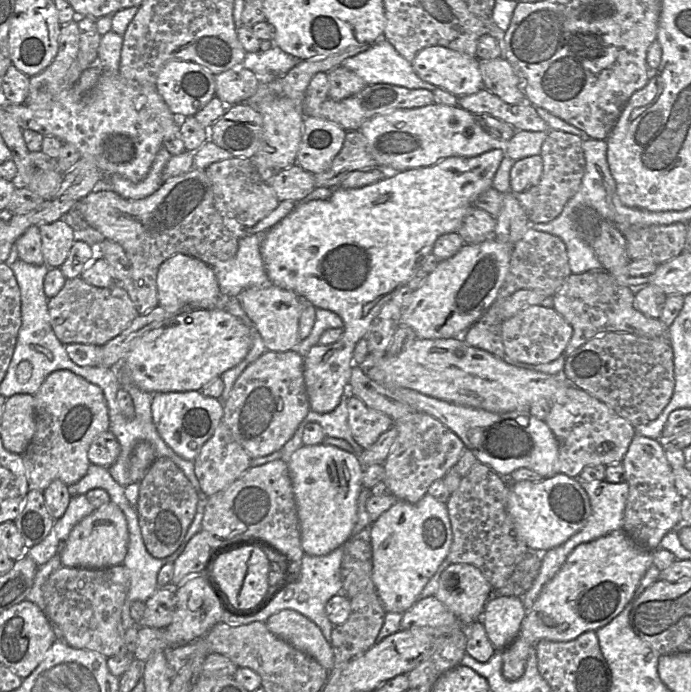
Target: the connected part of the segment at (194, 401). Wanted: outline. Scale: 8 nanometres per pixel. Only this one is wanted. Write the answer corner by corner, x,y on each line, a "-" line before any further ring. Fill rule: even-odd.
186,391
186,392
160,392
160,393
154,393
153,401
152,401
152,420
153,423
161,436
161,438
164,440
164,442
180,457
193,461
198,456
202,446
205,444
205,442
213,435
215,429
217,426
223,422
223,415
224,415
224,404
221,401
221,399
216,399
212,397
205,396
201,391
-
195,442
197,444
196,449
192,449
190,447
190,443

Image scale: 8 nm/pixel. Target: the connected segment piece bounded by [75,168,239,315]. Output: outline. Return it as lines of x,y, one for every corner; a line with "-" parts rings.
204,170
191,171
168,179
152,195
138,200
126,199
111,190
91,191
75,204
75,208
89,226
98,230
105,239
119,243
131,263
130,276
119,282
127,291
139,315
156,308
158,303
157,275
161,264
176,254
195,257
214,266
228,261
238,250
239,239
224,225
223,219
214,206
214,196
209,178

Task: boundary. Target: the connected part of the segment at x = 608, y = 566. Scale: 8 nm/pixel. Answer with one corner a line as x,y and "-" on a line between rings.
623,529
575,547
559,571
542,588
532,608
522,620
519,636
531,644
540,640
565,642
582,633
605,626
632,600
645,572
653,564
653,550
636,543

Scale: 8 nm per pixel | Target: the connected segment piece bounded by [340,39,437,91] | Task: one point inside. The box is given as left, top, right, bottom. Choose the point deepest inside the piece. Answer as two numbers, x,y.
380,63

